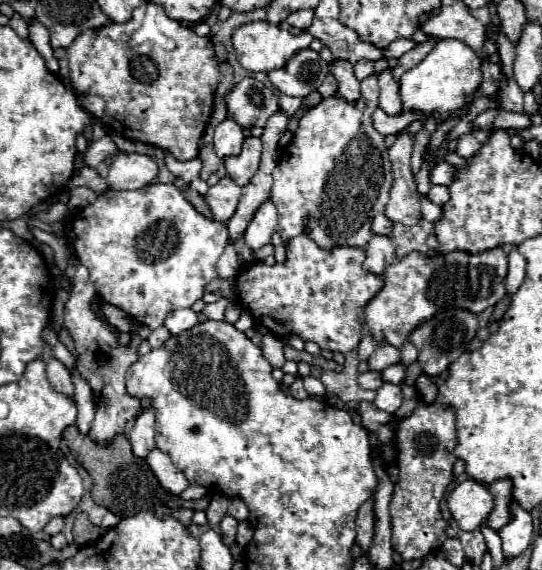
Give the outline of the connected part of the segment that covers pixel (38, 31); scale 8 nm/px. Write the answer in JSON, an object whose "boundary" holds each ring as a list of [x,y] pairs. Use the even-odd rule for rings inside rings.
{"boundary":[[[27,21],[29,23],[29,37],[35,45],[35,49],[43,55],[45,59],[45,65],[53,71],[53,73],[59,73],[59,63],[53,55],[53,47],[49,43],[49,31],[39,23],[39,21]]]}

